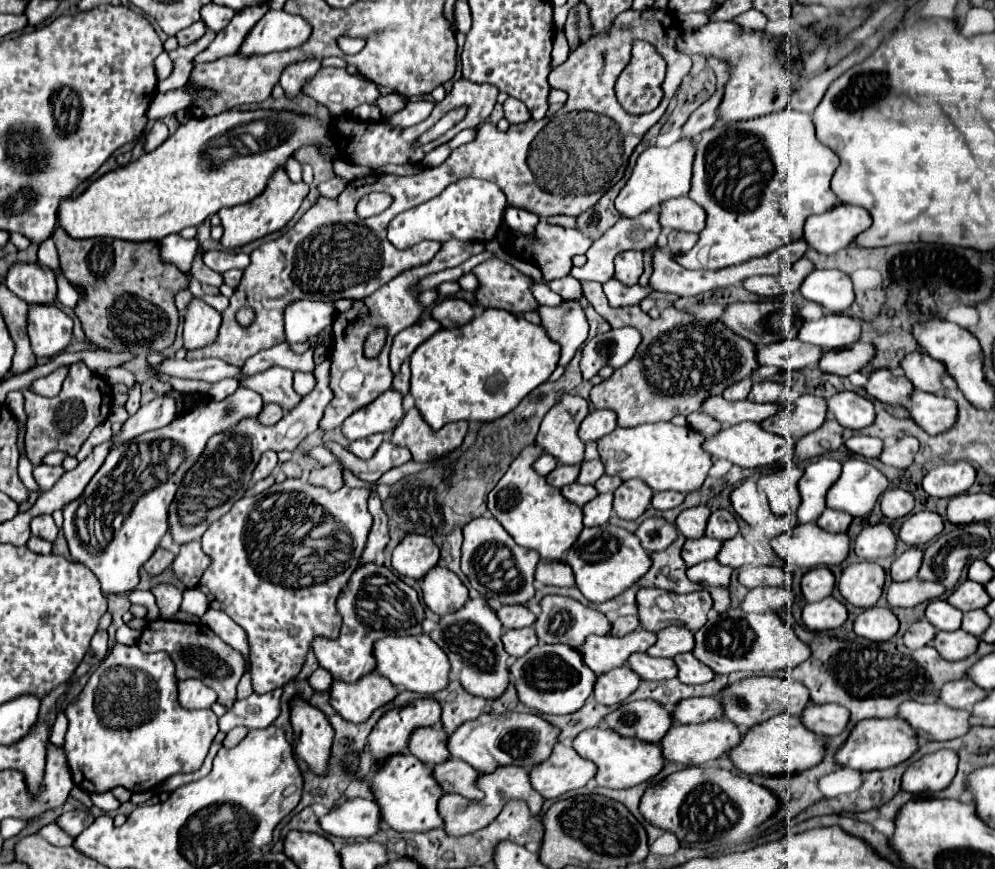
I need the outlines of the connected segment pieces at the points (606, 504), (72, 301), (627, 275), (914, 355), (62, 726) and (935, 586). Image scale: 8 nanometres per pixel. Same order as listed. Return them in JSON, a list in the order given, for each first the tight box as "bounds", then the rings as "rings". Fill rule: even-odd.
[{"bounds":[583,494,613,526],"rings":[[[597,494],[595,500],[589,500],[587,506],[583,506],[583,524],[585,526],[601,526],[611,516],[611,502],[613,494]]]},{"bounds":[57,276,79,308],"rings":[[[59,276],[57,286],[59,286],[57,300],[59,300],[63,306],[75,308],[75,306],[77,306],[77,302],[79,302],[79,294],[77,294],[77,292],[75,292],[75,288],[67,282],[67,278],[65,278],[65,276]]]},{"bounds":[615,250,643,286],"rings":[[[627,250],[615,258],[615,278],[621,284],[633,286],[637,284],[641,274],[643,274],[643,252]]]},{"bounds":[899,350,945,394],"rings":[[[915,350],[903,356],[903,362],[899,364],[899,368],[907,376],[907,380],[911,380],[915,390],[923,390],[931,394],[937,394],[943,390],[939,374],[945,370],[945,366],[939,360],[927,356],[927,352]]]},{"bounds":[51,706,67,746],"rings":[[[57,706],[57,720],[55,720],[55,726],[53,726],[53,734],[51,734],[51,742],[55,746],[63,746],[63,736],[65,736],[65,730],[67,730],[67,716],[63,712],[61,706]]]},{"bounds":[887,576,945,608],"rings":[[[917,576],[907,582],[891,582],[887,588],[887,602],[889,606],[911,608],[925,600],[935,600],[945,594],[943,584],[939,582],[925,582]]]}]

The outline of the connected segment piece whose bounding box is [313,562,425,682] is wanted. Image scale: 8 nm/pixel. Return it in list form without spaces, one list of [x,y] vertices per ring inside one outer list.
[[[373,562],[355,568],[351,580],[339,594],[337,608],[343,618],[337,640],[315,640],[313,652],[319,660],[319,666],[345,682],[355,682],[357,678],[375,670],[375,658],[371,654],[375,640],[385,636],[421,634],[421,622],[425,618],[417,592],[393,570]]]

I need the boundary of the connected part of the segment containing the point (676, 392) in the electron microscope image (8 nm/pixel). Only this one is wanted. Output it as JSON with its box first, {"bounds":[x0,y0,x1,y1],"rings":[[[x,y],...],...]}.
{"bounds":[583,282,757,428],"rings":[[[595,282],[583,284],[583,294],[611,328],[633,326],[643,336],[637,356],[623,368],[617,368],[611,378],[593,386],[589,394],[589,401],[597,410],[609,408],[617,414],[617,426],[633,428],[645,422],[667,422],[677,414],[687,416],[699,410],[707,396],[721,394],[727,386],[747,378],[757,368],[755,346],[729,332],[723,324],[697,322],[677,308],[663,310],[657,320],[651,320],[639,306],[611,308],[603,284]]]}

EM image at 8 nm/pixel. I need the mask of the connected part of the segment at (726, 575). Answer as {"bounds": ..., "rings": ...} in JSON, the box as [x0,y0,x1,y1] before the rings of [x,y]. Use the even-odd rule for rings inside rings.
{"bounds":[687,560,731,586],"rings":[[[707,560],[703,564],[695,564],[687,570],[687,576],[693,582],[699,582],[703,586],[729,586],[731,568],[719,564],[717,560]]]}

